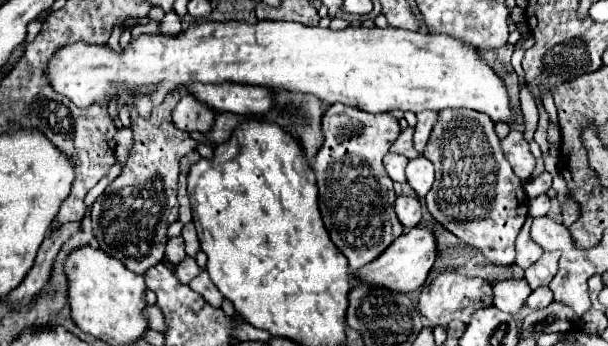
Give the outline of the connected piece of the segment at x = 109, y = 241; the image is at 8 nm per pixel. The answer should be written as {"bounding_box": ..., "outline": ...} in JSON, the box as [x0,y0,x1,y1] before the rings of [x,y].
{"bounding_box":[91,92,197,274],"outline":[[[171,92],[163,104],[153,108],[149,118],[141,118],[137,108],[129,110],[133,146],[127,164],[117,180],[97,198],[91,210],[93,234],[101,250],[121,260],[129,270],[143,274],[147,268],[163,260],[167,244],[167,226],[177,220],[177,178],[181,174],[181,158],[197,148],[197,142],[173,126],[171,110],[181,100],[179,92]]]}

